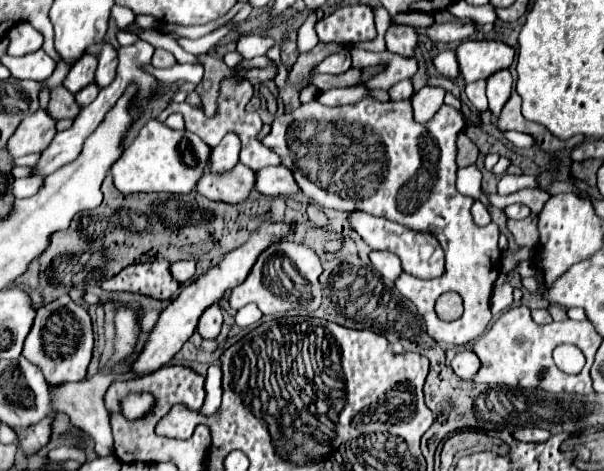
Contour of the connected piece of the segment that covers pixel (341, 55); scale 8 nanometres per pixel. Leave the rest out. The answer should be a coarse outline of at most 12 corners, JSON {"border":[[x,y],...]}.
{"border":[[349,49],[325,57],[311,73],[337,73],[351,67]]}

